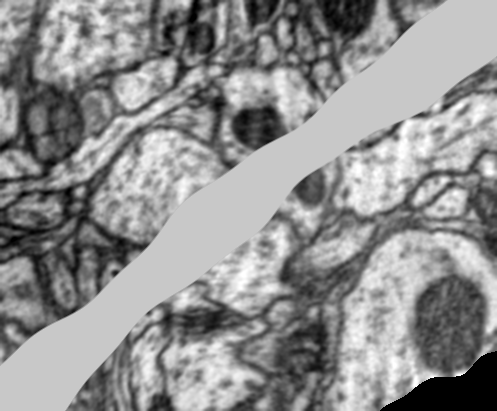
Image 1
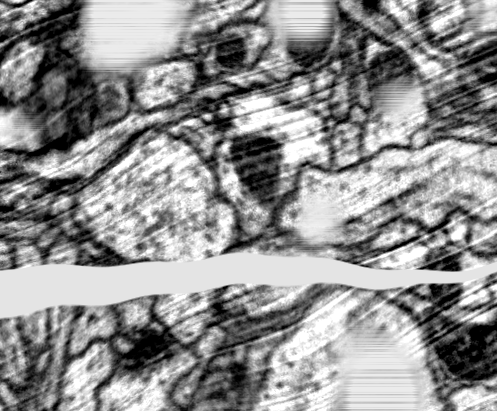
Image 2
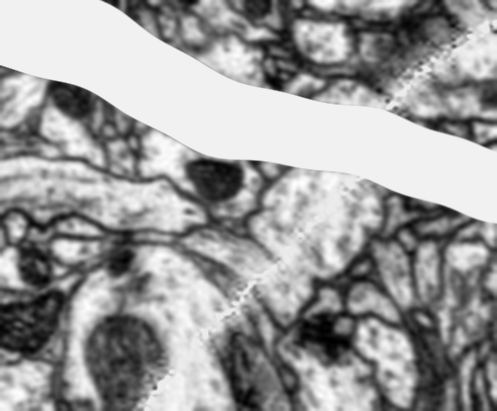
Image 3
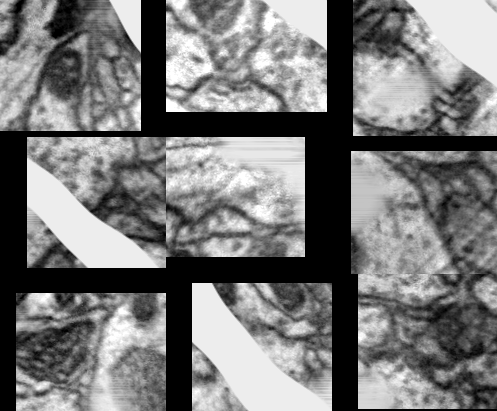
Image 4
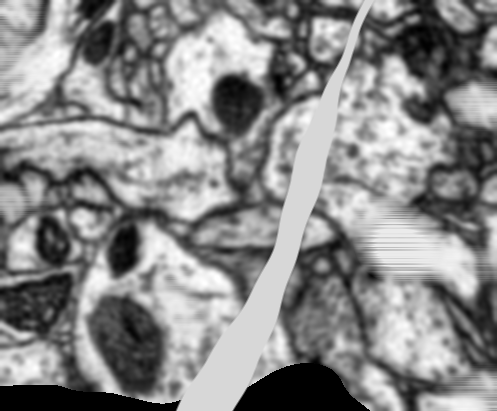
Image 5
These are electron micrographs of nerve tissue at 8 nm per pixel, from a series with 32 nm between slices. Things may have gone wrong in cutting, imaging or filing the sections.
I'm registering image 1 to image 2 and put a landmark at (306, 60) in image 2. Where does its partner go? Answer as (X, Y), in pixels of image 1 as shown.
(264, 12)

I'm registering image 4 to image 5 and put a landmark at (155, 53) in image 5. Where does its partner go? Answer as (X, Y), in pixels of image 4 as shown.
(120, 98)

